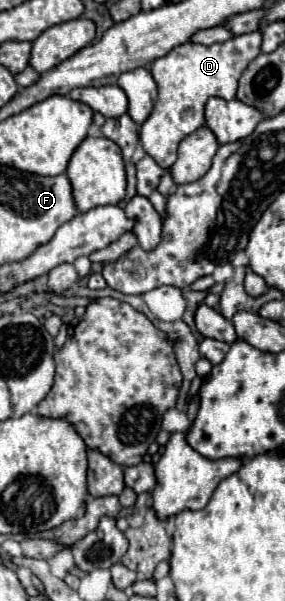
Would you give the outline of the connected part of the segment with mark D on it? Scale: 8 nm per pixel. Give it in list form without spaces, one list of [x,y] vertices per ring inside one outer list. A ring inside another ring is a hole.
[[[253,30],[241,36],[233,36],[227,42],[201,46],[193,42],[185,42],[175,46],[163,58],[153,62],[151,74],[155,82],[161,82],[161,94],[155,102],[153,112],[141,124],[141,146],[143,150],[163,168],[173,166],[177,158],[177,146],[187,136],[193,134],[197,128],[205,124],[203,106],[211,96],[225,96],[235,98],[237,80],[241,78],[243,70],[255,60],[261,52],[261,30]]]

